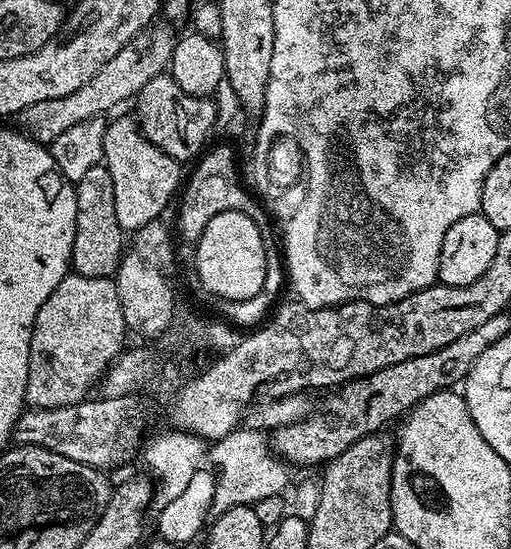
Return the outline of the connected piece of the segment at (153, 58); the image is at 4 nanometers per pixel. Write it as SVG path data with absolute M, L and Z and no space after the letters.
M157 21L148 27L144 27L135 38L127 41L87 85L79 85L75 93L67 93L67 97L51 97L51 101L39 101L35 105L27 105L16 116L16 122L23 128L26 135L32 137L36 143L46 145L55 141L55 137L61 136L71 125L75 125L80 119L87 119L90 115L105 115L112 107L120 103L132 100L151 81L151 77L159 77L166 74L169 62L173 56L173 47L177 43L178 36L164 22Z

